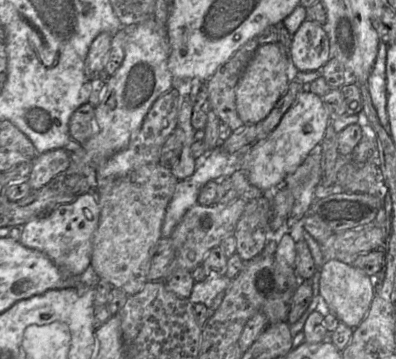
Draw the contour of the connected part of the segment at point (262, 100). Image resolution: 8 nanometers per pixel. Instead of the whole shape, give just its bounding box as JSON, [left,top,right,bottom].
[236,43,291,124]

